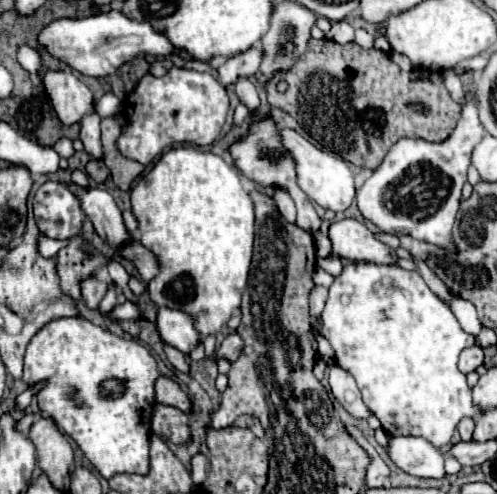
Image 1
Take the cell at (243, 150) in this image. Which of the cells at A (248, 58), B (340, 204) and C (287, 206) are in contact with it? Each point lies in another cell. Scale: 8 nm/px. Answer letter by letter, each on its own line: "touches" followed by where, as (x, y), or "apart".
A: apart
B: touches (295, 169)
C: touches (291, 199)

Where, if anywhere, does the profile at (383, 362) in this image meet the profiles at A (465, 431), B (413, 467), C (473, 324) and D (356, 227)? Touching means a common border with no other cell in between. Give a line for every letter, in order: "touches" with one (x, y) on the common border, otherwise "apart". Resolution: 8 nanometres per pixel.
A: touches (461, 419)
B: touches (421, 437)
C: touches (459, 322)
D: touches (372, 262)

